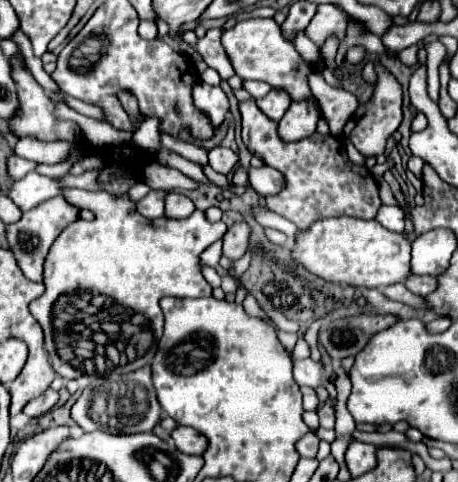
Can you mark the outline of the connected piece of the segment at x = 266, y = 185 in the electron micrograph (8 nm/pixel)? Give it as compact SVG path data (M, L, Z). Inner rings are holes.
M270 166L250 168L250 186L260 196L272 196L272 194L278 194L284 188L284 178L278 170L274 170Z

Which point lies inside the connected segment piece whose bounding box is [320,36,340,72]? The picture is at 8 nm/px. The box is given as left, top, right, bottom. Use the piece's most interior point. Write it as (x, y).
(328, 51)

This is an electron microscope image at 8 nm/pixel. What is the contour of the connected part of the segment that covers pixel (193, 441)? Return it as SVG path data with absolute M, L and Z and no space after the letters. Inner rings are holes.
M176 426L172 432L170 432L176 448L184 454L202 454L206 450L206 438L194 430L194 428L188 428L188 426Z

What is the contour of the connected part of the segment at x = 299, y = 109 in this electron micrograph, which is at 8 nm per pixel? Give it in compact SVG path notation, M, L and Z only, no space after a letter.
M292 102L284 118L278 122L278 136L284 142L298 142L316 132L318 112L314 102Z

